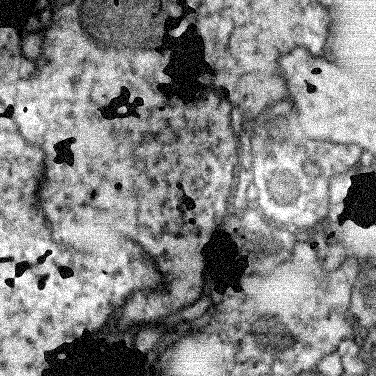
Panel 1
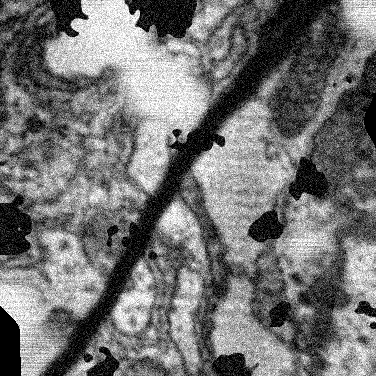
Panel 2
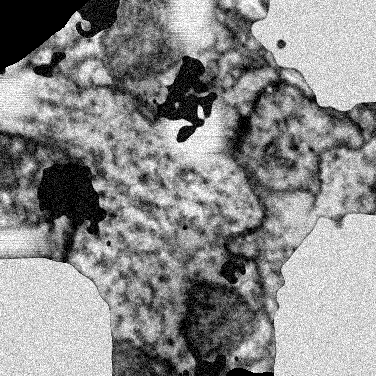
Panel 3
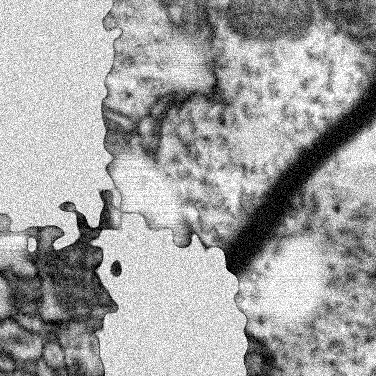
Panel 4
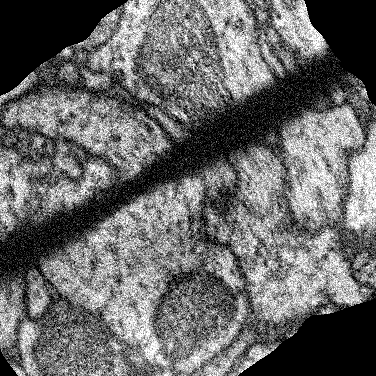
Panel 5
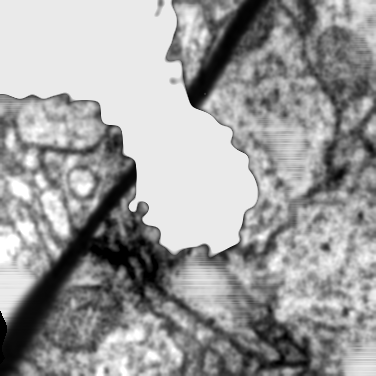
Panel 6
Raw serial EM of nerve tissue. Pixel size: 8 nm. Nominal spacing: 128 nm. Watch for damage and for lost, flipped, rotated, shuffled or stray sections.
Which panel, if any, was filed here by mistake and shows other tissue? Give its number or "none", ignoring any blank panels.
2

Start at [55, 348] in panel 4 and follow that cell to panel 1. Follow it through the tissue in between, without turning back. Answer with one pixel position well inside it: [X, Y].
[347, 347]

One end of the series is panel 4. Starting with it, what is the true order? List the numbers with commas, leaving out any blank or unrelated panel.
4, 1, 6, 5, 3

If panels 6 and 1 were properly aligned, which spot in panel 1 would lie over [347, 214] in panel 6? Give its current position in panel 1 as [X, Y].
[8, 225]

